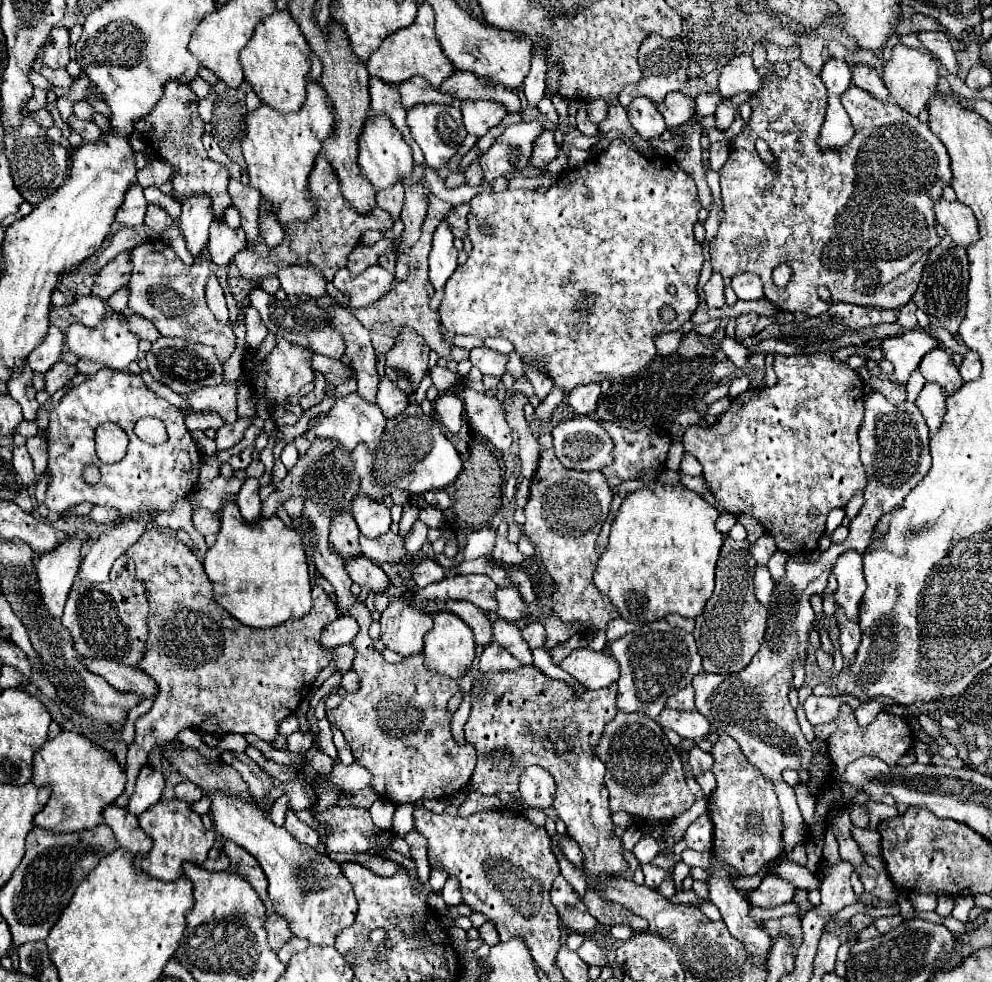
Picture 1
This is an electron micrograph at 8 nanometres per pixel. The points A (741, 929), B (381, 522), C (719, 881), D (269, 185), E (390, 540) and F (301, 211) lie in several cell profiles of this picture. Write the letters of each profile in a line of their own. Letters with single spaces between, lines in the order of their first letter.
A C
B
D F
E

